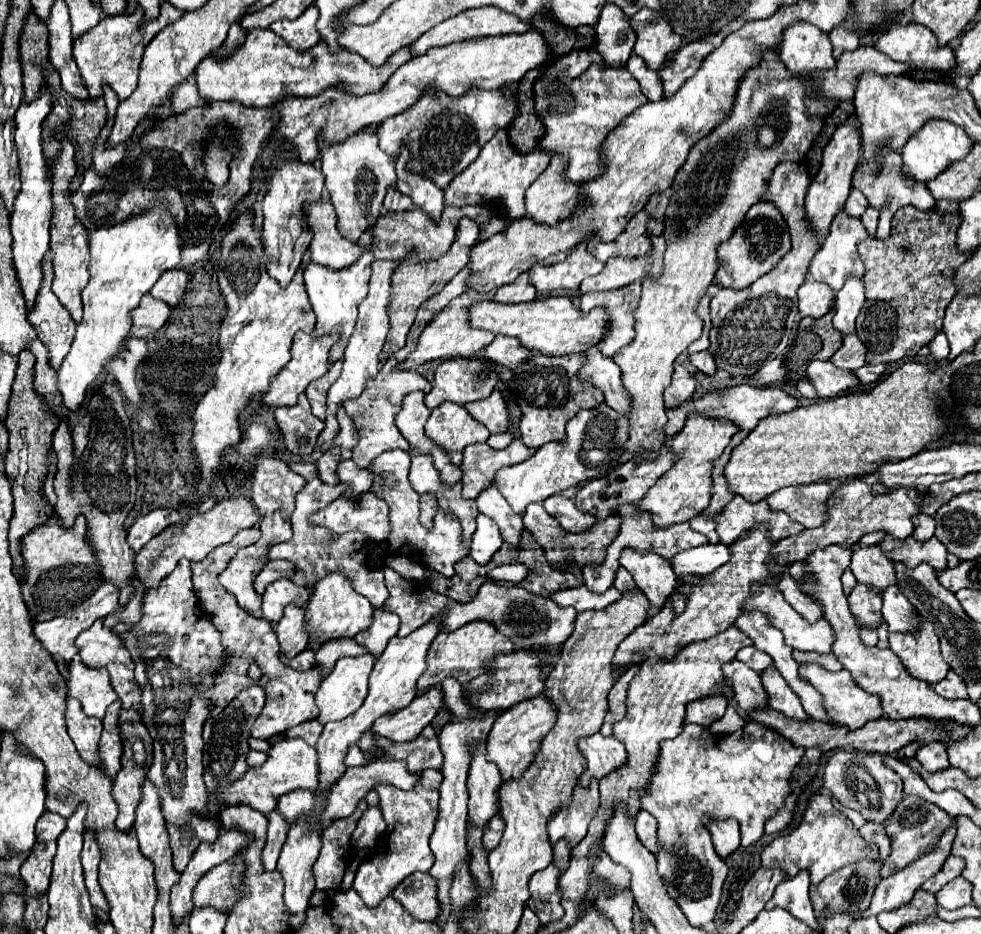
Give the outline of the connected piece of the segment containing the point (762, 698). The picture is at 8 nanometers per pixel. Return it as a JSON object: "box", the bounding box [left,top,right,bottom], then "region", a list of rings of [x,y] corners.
{"box":[723,660,767,710],"region":[[[731,660],[731,662],[723,664],[723,674],[725,674],[729,686],[733,688],[737,704],[743,710],[767,706],[767,696],[765,696],[765,690],[761,688],[761,678],[747,664],[743,664],[739,660]]]}

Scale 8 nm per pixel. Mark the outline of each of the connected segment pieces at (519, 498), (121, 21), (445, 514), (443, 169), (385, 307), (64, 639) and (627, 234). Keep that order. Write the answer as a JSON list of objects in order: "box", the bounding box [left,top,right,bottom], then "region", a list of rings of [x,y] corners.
[{"box":[493,402,629,514],"region":[[[601,402],[597,408],[581,410],[577,416],[573,416],[567,422],[563,440],[547,442],[525,462],[501,468],[501,472],[497,472],[493,482],[497,482],[511,508],[523,514],[527,504],[531,502],[541,502],[569,486],[593,480],[597,476],[605,476],[611,470],[615,470],[619,466],[619,458],[623,454],[623,446],[627,440],[629,440],[629,418],[621,412],[615,412],[605,402]]]},{"box":[73,2,183,100],"region":[[[169,2],[161,4],[161,16],[145,26],[141,26],[141,12],[133,14],[117,14],[117,16],[107,16],[103,18],[95,28],[85,32],[83,36],[73,40],[73,58],[77,62],[77,68],[81,72],[81,78],[85,82],[85,88],[91,98],[101,96],[103,86],[111,86],[119,100],[125,100],[137,86],[137,72],[139,72],[139,62],[143,56],[145,46],[151,42],[151,38],[163,30],[167,24],[177,20],[183,14],[183,10],[173,8]]]},{"box":[369,450,469,578],"region":[[[389,450],[389,452],[383,452],[381,456],[377,456],[369,466],[369,472],[373,474],[371,492],[377,498],[385,500],[385,504],[389,506],[391,532],[389,532],[389,538],[385,540],[385,544],[389,546],[389,550],[393,554],[409,556],[409,558],[417,560],[419,564],[423,564],[427,570],[443,574],[445,578],[451,578],[455,562],[461,560],[463,556],[467,556],[467,552],[469,552],[469,548],[463,542],[461,524],[459,524],[457,516],[453,516],[453,512],[443,510],[443,508],[437,510],[437,520],[433,520],[431,530],[419,522],[421,494],[417,494],[409,482],[409,464],[411,464],[411,458],[405,450]]]},{"box":[379,88,515,188],"region":[[[471,88],[459,98],[451,98],[439,90],[435,94],[423,94],[417,104],[379,124],[379,146],[397,158],[401,144],[407,144],[411,150],[409,170],[433,178],[439,188],[447,188],[449,180],[465,170],[479,156],[483,144],[487,144],[497,130],[511,124],[513,116],[515,106],[503,98],[501,90],[483,92]]]},{"box":[319,260,395,446],"region":[[[375,260],[371,262],[371,280],[369,280],[369,294],[367,298],[359,304],[359,320],[355,326],[353,336],[349,338],[349,344],[345,348],[343,356],[343,372],[341,376],[333,382],[327,394],[327,418],[325,418],[325,430],[319,434],[319,446],[323,442],[333,440],[333,436],[339,430],[335,410],[343,400],[349,400],[353,396],[361,394],[361,388],[365,386],[365,380],[373,378],[379,370],[379,354],[383,348],[383,342],[389,332],[389,302],[391,302],[391,274],[395,270],[395,262],[391,260]]]},{"box":[33,584,117,664],"region":[[[103,584],[89,600],[85,600],[73,612],[69,612],[65,616],[59,616],[59,618],[53,618],[49,622],[33,624],[33,634],[51,656],[61,656],[65,660],[65,664],[69,664],[71,658],[77,654],[77,648],[73,644],[77,634],[81,634],[85,628],[89,628],[97,618],[103,618],[103,616],[107,616],[115,610],[117,610],[117,588],[113,588],[113,584]]]},{"box":[589,208,651,262],"region":[[[643,208],[625,226],[625,230],[613,242],[601,242],[597,234],[589,240],[589,252],[601,262],[611,256],[643,256],[651,248],[651,238],[647,236],[649,212]]]}]

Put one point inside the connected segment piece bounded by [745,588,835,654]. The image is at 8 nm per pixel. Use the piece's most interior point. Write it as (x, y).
(800, 634)

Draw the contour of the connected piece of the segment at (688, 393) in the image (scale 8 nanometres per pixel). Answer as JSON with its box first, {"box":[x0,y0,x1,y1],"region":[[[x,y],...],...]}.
{"box":[665,364,695,410],"region":[[[675,364],[673,382],[665,390],[665,408],[667,410],[677,408],[685,400],[689,400],[693,396],[693,392],[695,392],[695,380],[693,380],[693,376],[681,364]]]}

